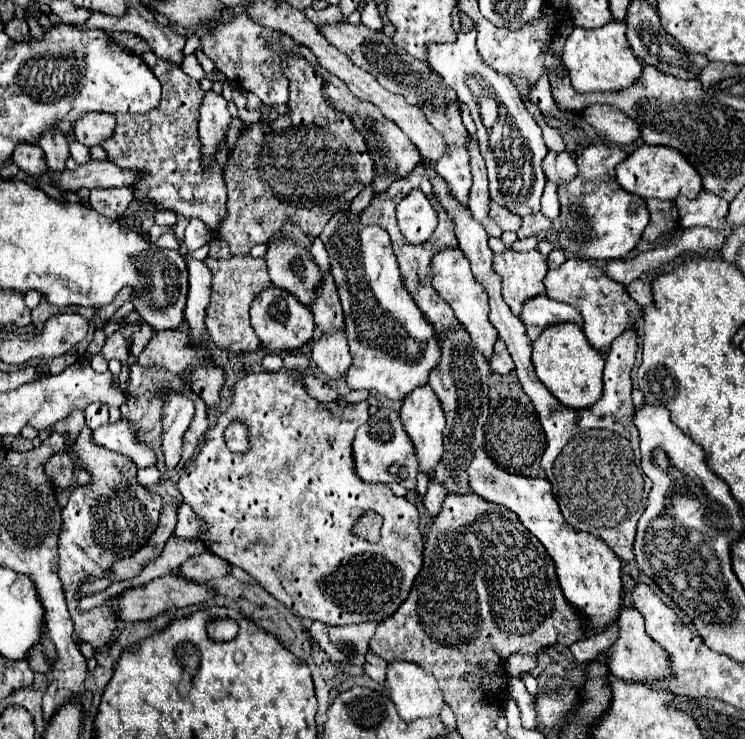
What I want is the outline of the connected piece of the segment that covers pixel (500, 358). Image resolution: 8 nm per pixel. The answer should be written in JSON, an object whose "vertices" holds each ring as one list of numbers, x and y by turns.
{"vertices":[[497,340,497,344,495,344,495,354,491,358,491,370,497,372,497,374,513,372,513,360,509,356,507,346,501,340]]}

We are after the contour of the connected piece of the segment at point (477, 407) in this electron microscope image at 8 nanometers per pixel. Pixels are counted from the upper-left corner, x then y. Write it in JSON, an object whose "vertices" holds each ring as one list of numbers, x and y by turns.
{"vertices":[[459,324,455,332,437,336,441,342,441,362,429,376,429,386,437,394,447,426,443,430,445,436,445,456,441,458,441,464,435,468,433,478,439,480,447,492,469,492,469,476,467,476,467,464,473,458,473,452,483,446,483,424,489,414,489,400,487,400,487,376,489,376,489,364,487,360,475,350,469,334]]}

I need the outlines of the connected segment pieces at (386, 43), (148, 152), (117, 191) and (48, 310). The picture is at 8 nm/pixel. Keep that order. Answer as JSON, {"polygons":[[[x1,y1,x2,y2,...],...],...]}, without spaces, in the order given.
{"polygons":[[[349,22,321,26,319,30,339,52,347,54,349,60,361,70,371,72,377,78,377,82,389,92,401,94,413,106,421,106,425,102,433,102,435,108,445,106,445,88,441,84,441,78,437,78,437,72,433,72,427,62,417,60,407,52,401,52,401,48,397,48,397,44,393,44,393,40,387,38,383,32,371,30,365,24,355,26]],[[115,34,113,42,123,44,125,48,133,50,137,56,143,56,143,60,149,64,149,68,161,82,163,96,161,96,159,108,155,108,151,114,141,114,141,116,125,114,121,118,115,134,103,142,103,148,109,152,109,160,121,168,137,168,137,170,145,172,145,178,141,182,137,182,137,186,135,186,137,200,157,204,159,208,173,210,185,218,199,218,211,232,217,232,217,228,221,226,221,220,225,220,225,214,227,214,227,190,225,190,225,182,221,176,221,166,217,162,213,162,211,168,205,168,201,164,201,146,199,146,199,134,197,134,197,108,201,106,205,92,201,90,199,82,189,78,179,66,157,58,153,52,147,52,147,48,139,36]],[[97,188,97,190,91,190,91,196,89,196,91,206,107,218,121,218,131,200,133,200,131,188,111,188,111,190]],[[41,300,39,306,37,306,31,314,33,314,33,326,35,326,37,330,41,330,43,324,45,324,45,320,47,320,49,316,59,314,59,308,53,308,53,304,45,304,45,300]]]}

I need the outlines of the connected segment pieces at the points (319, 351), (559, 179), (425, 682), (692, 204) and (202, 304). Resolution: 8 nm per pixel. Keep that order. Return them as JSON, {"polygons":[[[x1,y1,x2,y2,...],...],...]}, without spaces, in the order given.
{"polygons":[[[341,332,319,336,313,344,311,356,313,356,313,362,317,364,317,368,331,380,345,376,345,372,351,366,347,338]],[[549,152,543,160,543,170,547,180,555,184,567,184,567,180,573,180,573,176,577,176,575,158,569,152]],[[389,662,385,686,397,706,399,716,405,722,439,716,445,702,435,676,429,676,429,672,425,672,413,662]],[[701,192,697,198,689,200,685,196,677,196,677,210,681,226,709,226,709,228,727,228,727,208,729,202,725,202,721,196]],[[187,258,187,268,189,268,189,296,187,296,185,318,189,322,191,336,201,340,201,336,205,334,203,326,205,310,211,296,211,272,203,262,195,258]]]}

